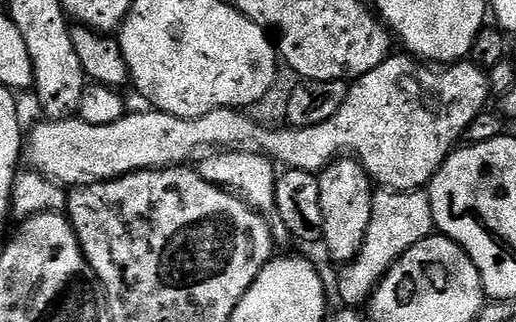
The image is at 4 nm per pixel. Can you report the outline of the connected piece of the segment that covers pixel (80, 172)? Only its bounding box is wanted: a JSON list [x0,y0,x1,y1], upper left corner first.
[24,52,492,190]

